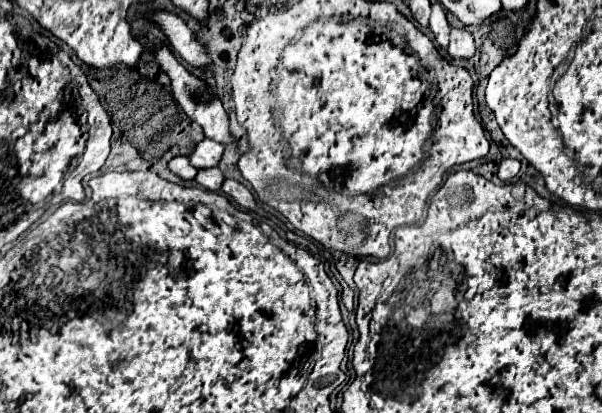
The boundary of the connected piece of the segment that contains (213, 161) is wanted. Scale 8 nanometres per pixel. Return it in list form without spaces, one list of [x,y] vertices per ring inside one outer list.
[[[204,137],[200,143],[196,143],[192,147],[192,153],[188,155],[188,159],[190,159],[190,163],[194,163],[196,169],[210,169],[210,167],[218,165],[222,151],[224,151],[222,143],[216,143],[216,141]]]

